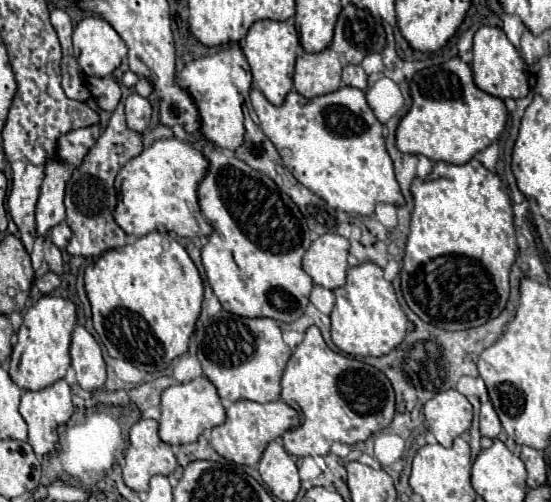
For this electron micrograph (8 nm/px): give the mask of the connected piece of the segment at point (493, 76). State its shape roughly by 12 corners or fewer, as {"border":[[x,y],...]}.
{"border":[[496,26],[474,34],[474,82],[496,98],[529,94],[526,64]]}

